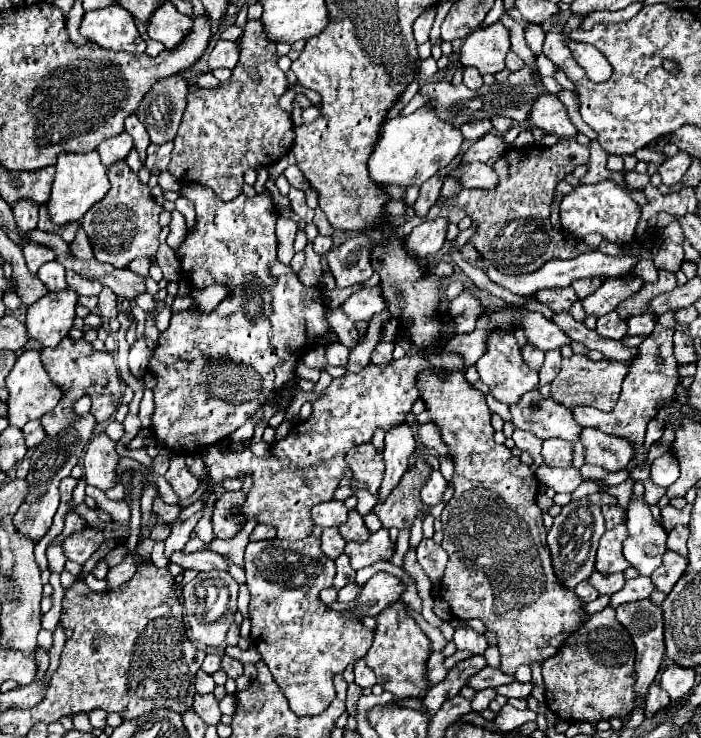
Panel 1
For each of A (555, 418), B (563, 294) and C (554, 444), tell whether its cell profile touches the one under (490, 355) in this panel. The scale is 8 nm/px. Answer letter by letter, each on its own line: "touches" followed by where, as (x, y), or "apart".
A: touches (521, 396)
B: apart
C: apart

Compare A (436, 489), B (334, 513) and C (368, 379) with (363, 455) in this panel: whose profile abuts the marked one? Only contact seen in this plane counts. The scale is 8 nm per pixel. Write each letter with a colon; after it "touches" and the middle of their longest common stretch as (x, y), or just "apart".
A: apart
B: apart
C: touches (350, 449)

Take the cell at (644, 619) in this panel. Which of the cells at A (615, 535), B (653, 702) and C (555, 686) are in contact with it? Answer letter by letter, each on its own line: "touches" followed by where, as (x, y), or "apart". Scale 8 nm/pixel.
A: apart
B: touches (648, 691)
C: touches (634, 650)

